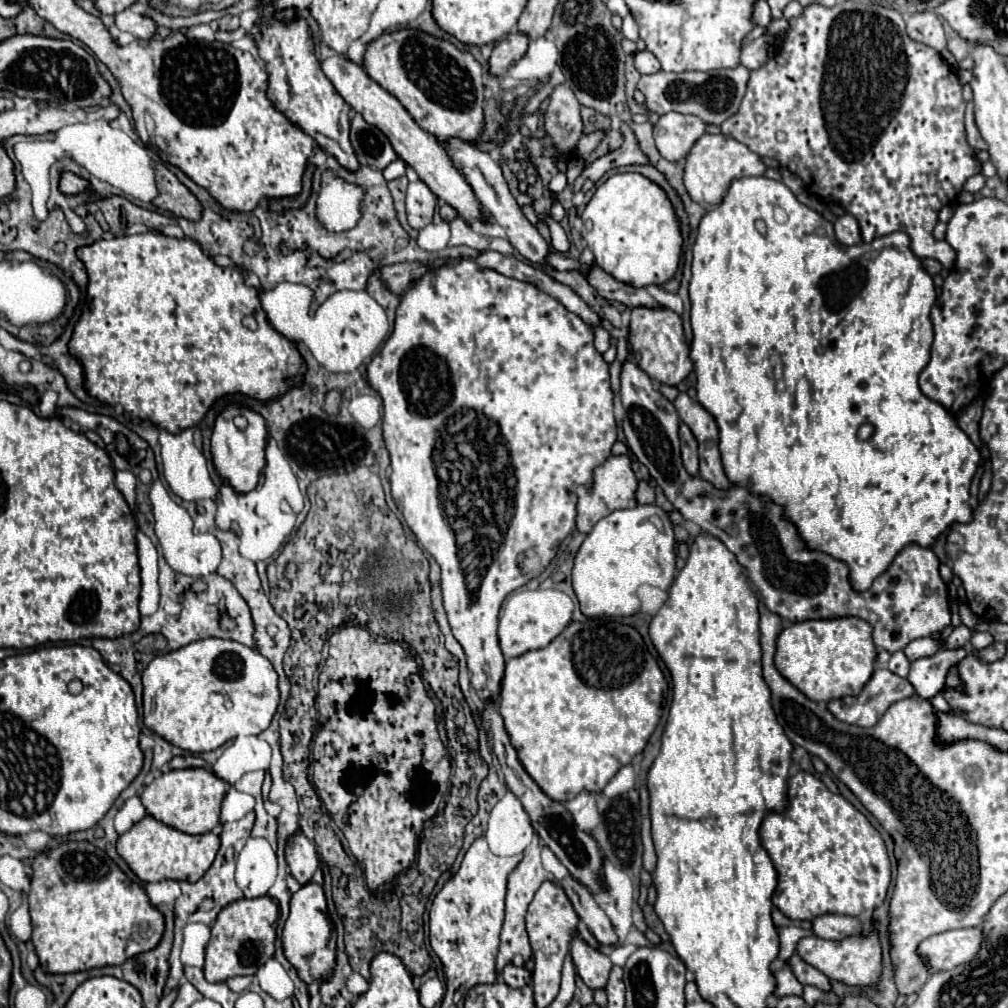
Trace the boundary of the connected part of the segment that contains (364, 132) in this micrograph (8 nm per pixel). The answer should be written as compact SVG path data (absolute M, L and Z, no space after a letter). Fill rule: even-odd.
M356 113L350 123L350 141L362 165L384 169L388 163L398 159L388 137L378 127L366 123L360 113Z

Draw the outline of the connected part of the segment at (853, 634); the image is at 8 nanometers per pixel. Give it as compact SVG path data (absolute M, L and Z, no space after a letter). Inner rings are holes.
M860 617L806 619L782 629L776 641L776 669L812 701L832 701L862 691L876 661L872 627Z

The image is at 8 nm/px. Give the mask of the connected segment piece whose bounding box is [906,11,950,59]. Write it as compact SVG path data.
M922 11L922 13L914 13L908 19L908 35L914 41L920 41L924 45L934 47L938 53L942 53L944 59L950 59L950 51L946 47L946 37L944 37L944 29L940 19L936 17L934 11Z

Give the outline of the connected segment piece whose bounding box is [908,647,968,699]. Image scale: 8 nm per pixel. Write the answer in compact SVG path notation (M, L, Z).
M958 647L958 649L940 649L932 657L924 657L920 661L916 659L912 663L910 675L908 675L916 693L922 699L930 699L936 693L940 693L944 689L948 669L952 665L956 665L958 661L962 661L966 655L968 655L968 651L964 647Z

